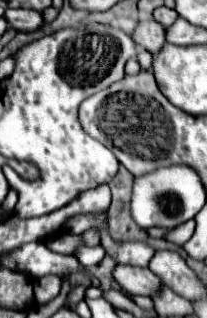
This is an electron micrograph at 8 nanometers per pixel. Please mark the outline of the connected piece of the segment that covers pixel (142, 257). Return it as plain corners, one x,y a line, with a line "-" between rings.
124,243
116,249
116,259
118,263
124,263
124,265
148,267
148,261
152,259
152,255
154,255
154,249
144,243

